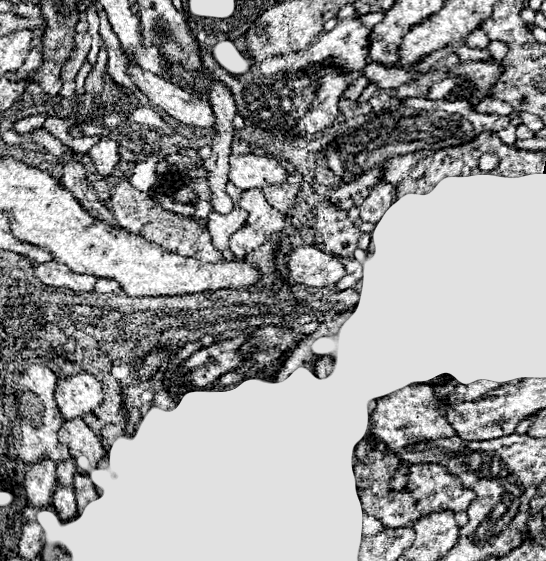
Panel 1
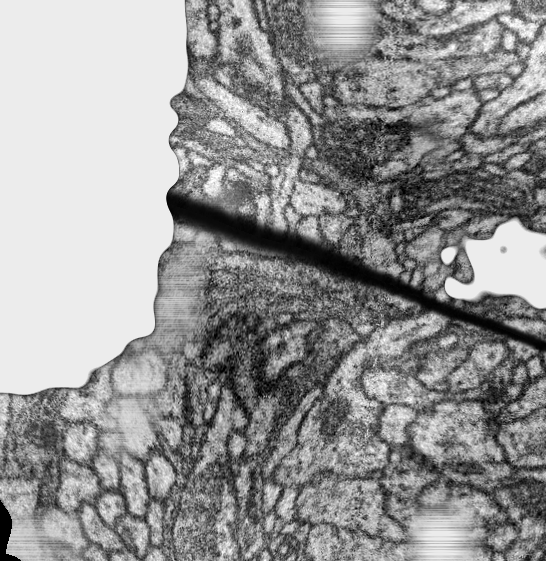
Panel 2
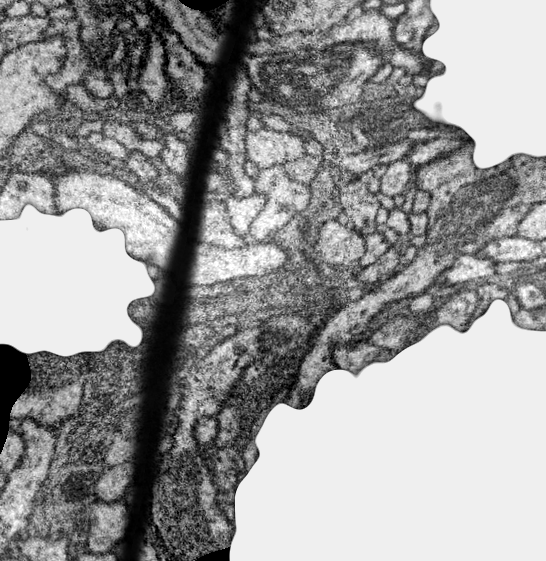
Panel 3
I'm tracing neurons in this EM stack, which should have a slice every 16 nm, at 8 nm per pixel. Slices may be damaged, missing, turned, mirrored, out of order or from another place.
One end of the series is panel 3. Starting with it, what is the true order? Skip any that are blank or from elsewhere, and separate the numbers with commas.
3, 1, 2

